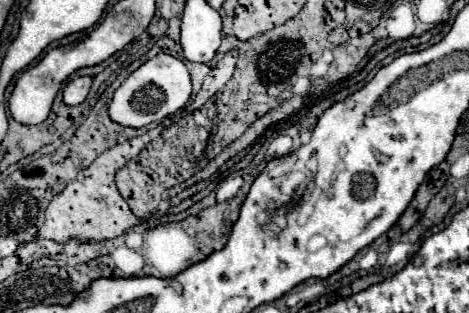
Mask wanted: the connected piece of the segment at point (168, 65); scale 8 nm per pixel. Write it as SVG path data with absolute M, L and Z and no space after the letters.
M157 54L137 68L113 94L109 116L113 122L129 128L143 128L151 122L163 120L167 114L183 108L191 96L191 78L187 66L169 54Z

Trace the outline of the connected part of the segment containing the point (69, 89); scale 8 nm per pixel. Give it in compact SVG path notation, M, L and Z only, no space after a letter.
M79 76L63 88L63 102L69 104L69 106L77 106L87 98L89 90L91 90L91 78L89 76Z

